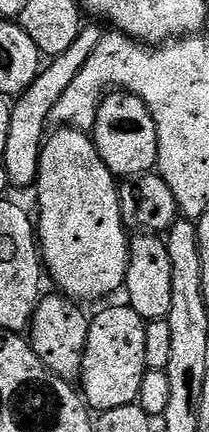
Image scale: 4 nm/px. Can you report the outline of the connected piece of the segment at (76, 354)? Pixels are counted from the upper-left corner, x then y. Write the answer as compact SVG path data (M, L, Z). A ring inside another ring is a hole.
M60 292L52 293L46 293L41 301L37 303L37 307L33 313L33 319L29 322L27 341L30 348L35 352L35 356L39 356L39 360L55 376L66 380L77 380L80 379L81 369L83 368L83 356L87 348L87 332L89 331L91 318L88 313L85 315L81 311L84 309L74 299L66 298Z

